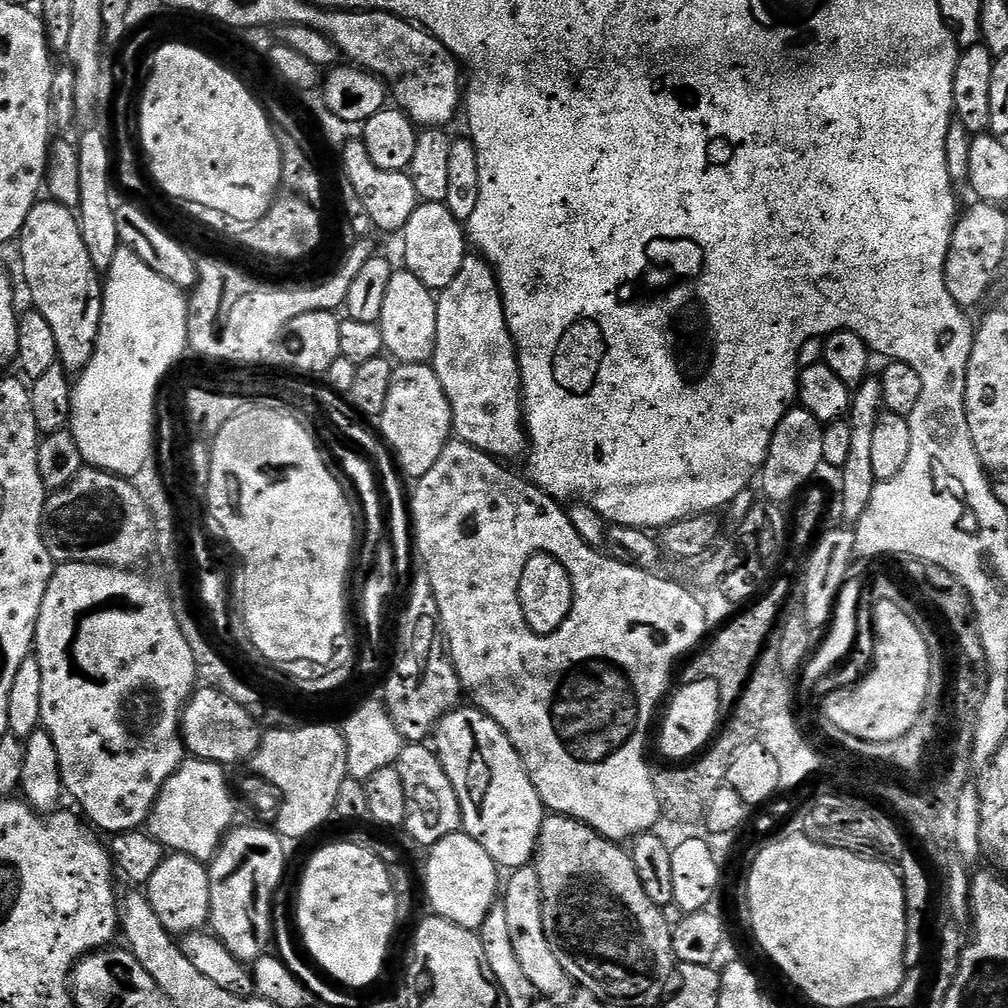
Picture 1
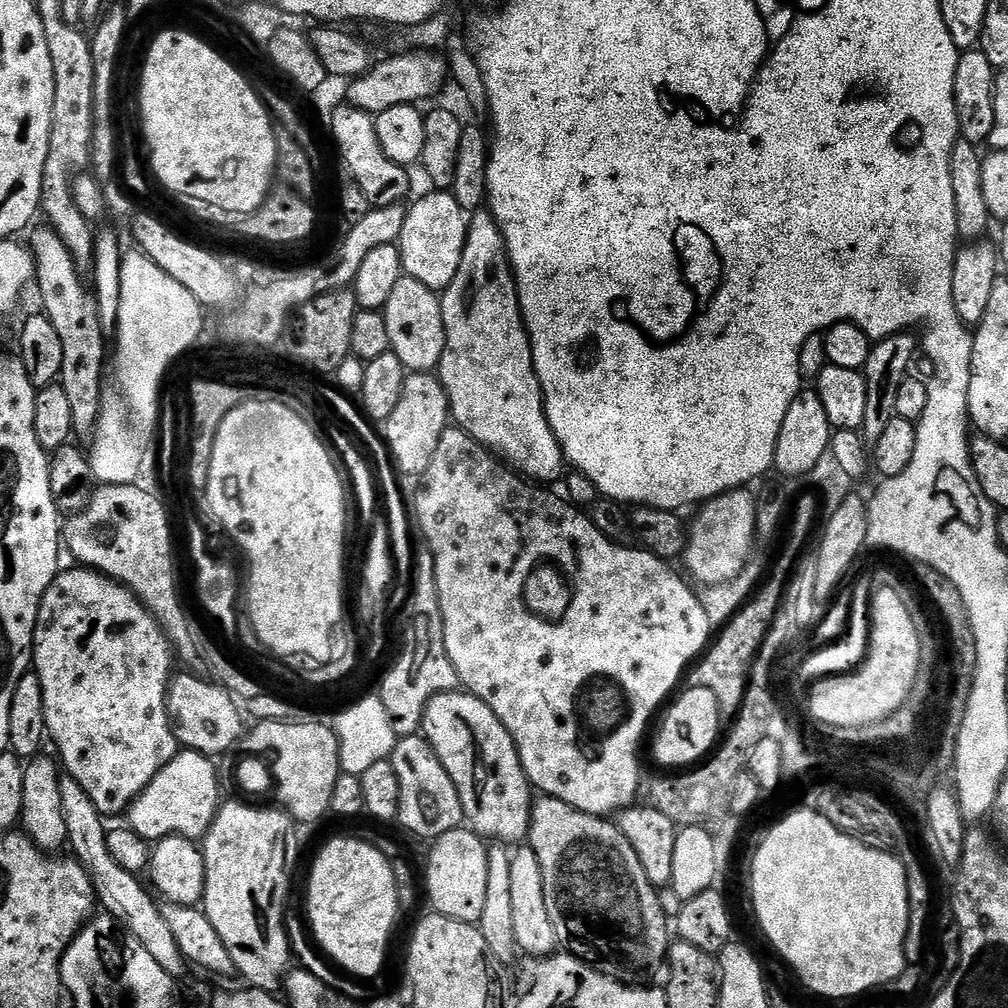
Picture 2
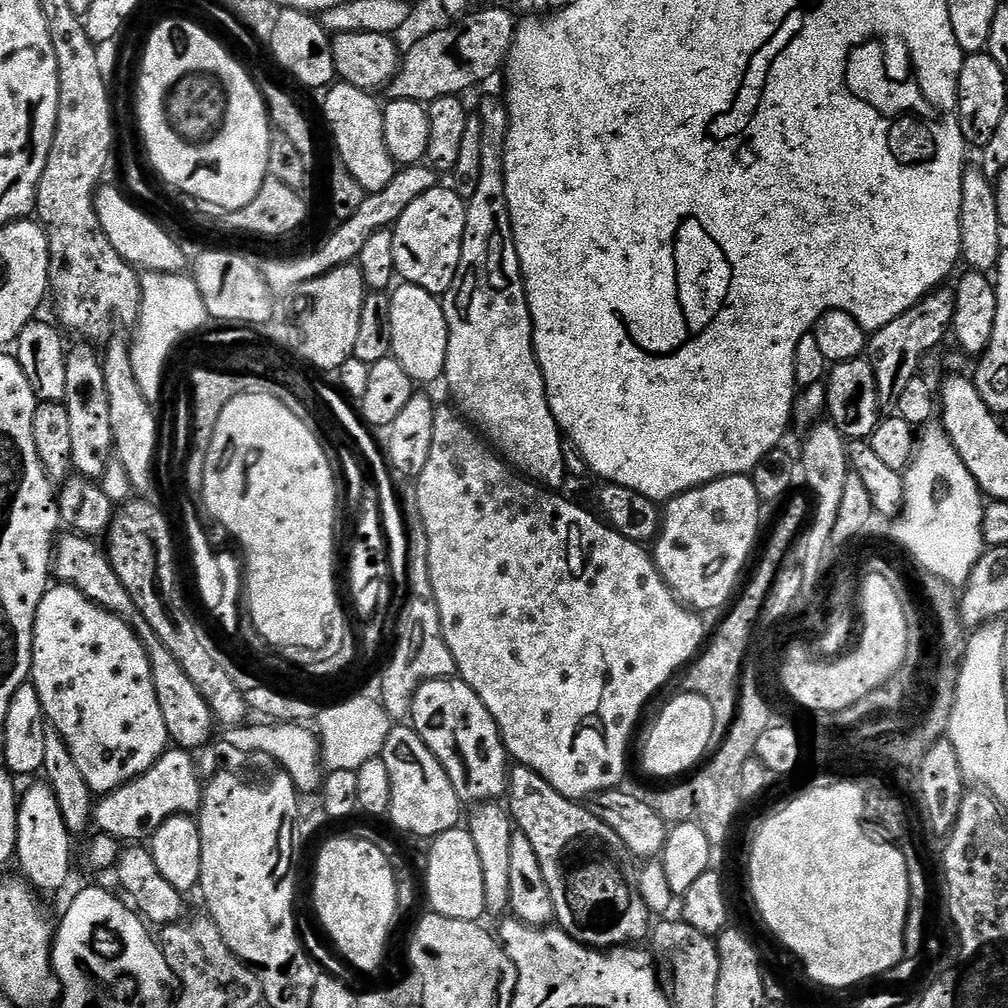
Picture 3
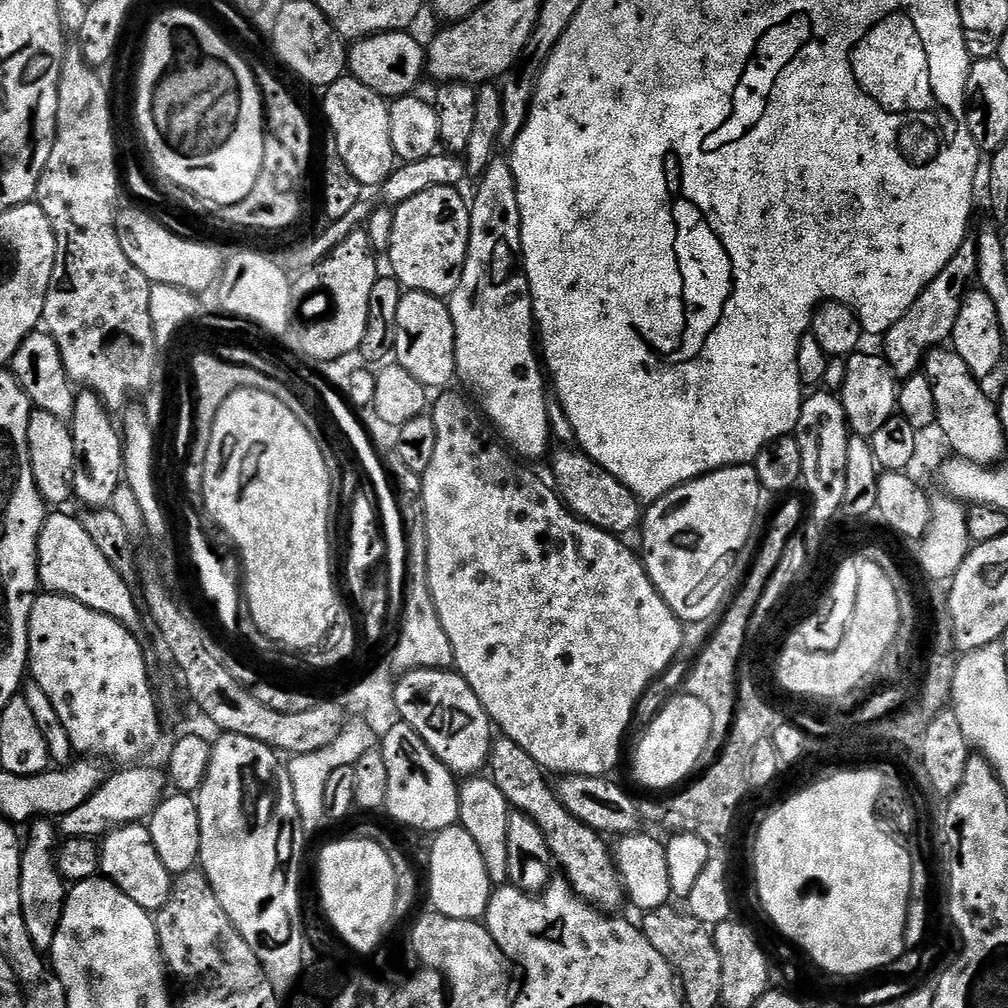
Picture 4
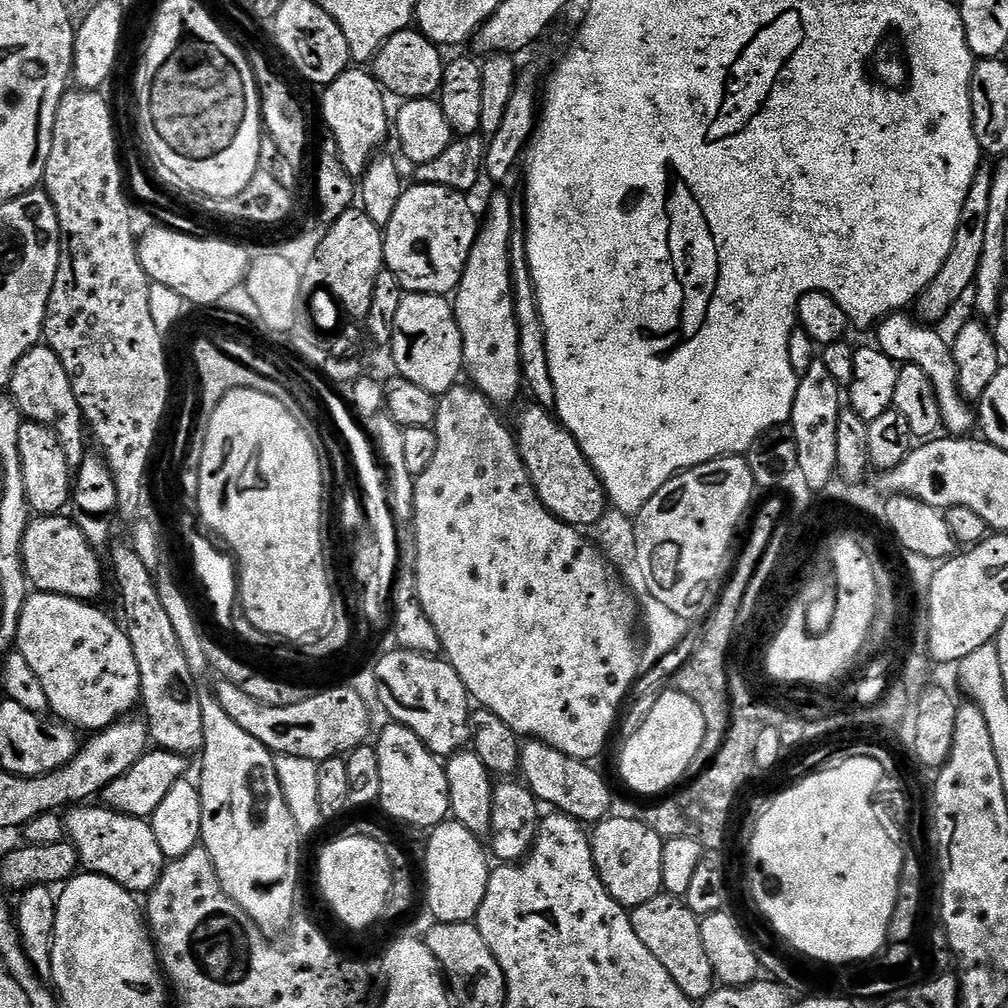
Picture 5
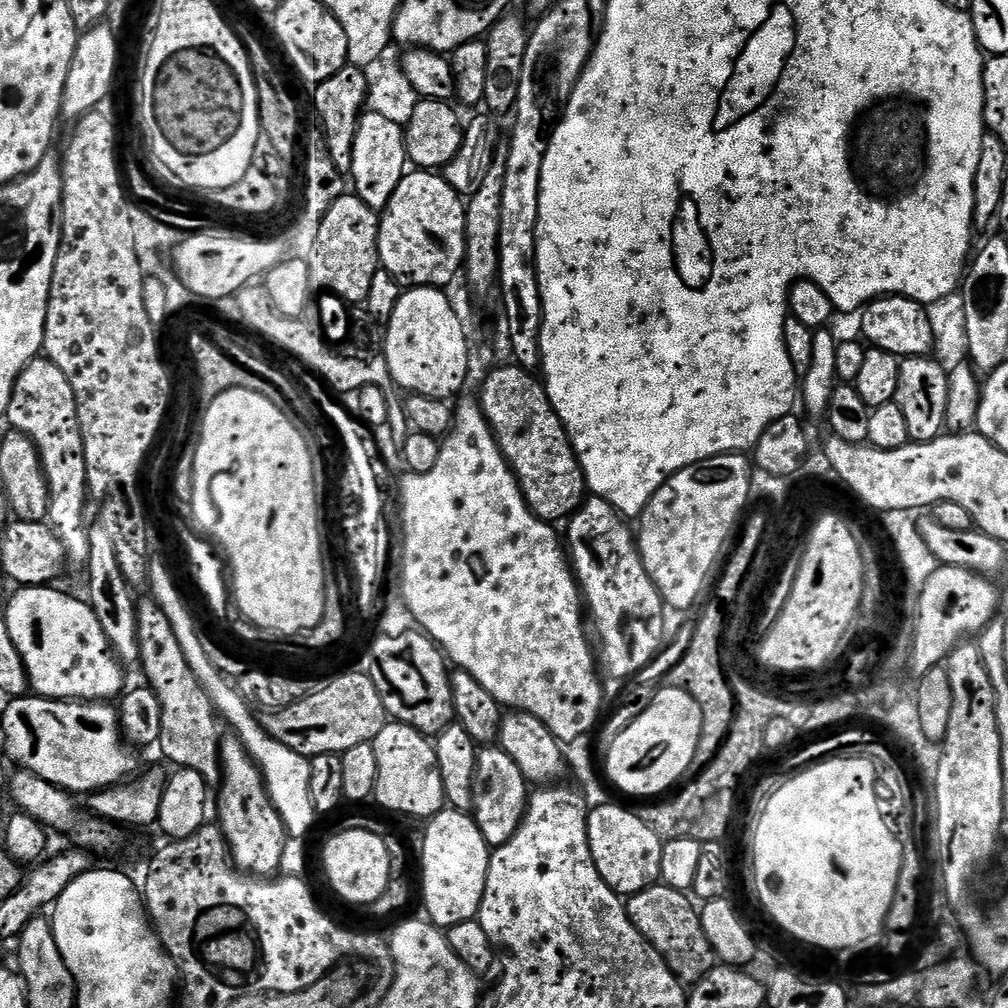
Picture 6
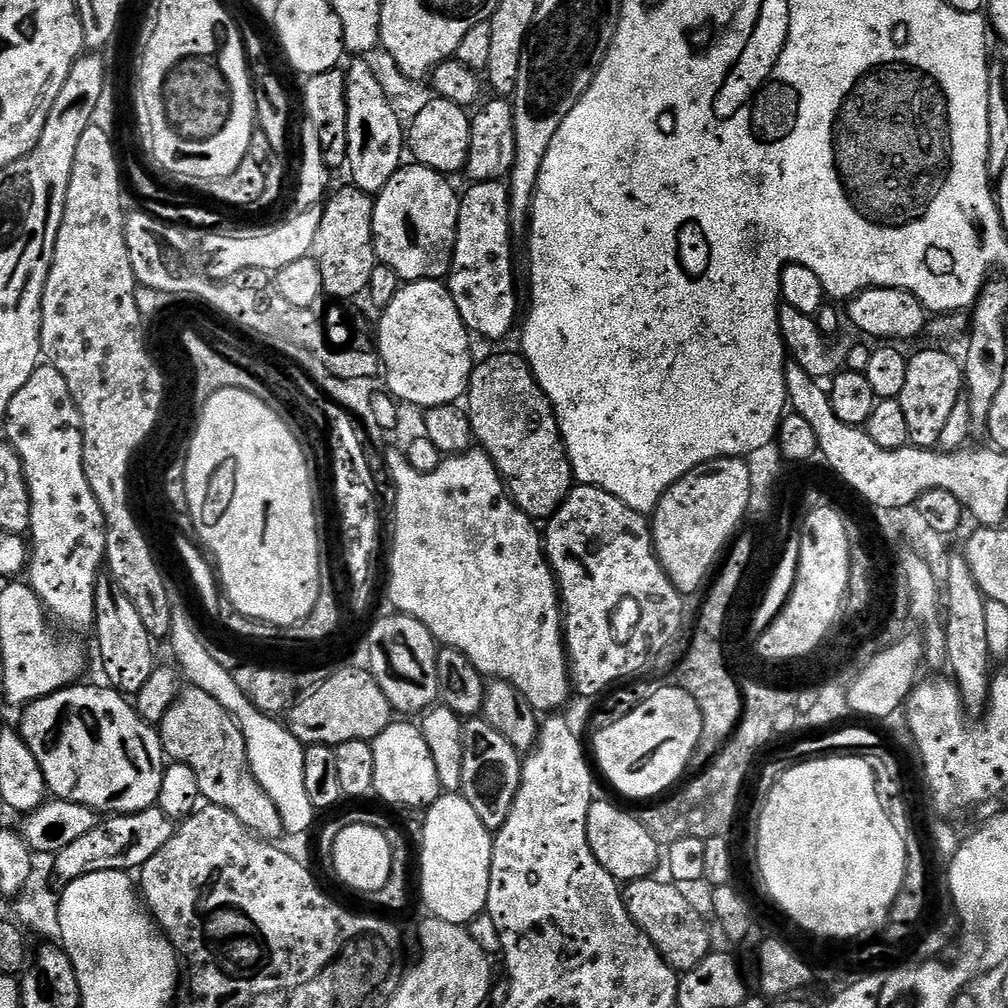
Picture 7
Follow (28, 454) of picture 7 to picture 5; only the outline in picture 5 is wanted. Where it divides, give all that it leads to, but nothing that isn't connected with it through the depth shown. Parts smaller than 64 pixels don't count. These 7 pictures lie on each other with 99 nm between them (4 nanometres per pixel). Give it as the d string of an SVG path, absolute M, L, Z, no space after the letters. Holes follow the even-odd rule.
M41 342L32 348L12 367L12 383L10 399L20 410L21 417L44 424L62 442L62 450L66 450L66 458L73 466L79 466L86 455L86 425L84 415L78 406L78 398L74 398L74 390L70 386L70 378L66 378L66 366L54 354L54 350Z

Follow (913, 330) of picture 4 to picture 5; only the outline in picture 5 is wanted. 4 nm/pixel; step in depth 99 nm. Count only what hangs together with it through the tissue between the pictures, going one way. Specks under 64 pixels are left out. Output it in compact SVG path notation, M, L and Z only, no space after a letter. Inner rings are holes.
M982 166L974 174L970 190L966 190L966 202L962 202L962 218L958 218L958 230L954 234L954 246L942 262L942 270L926 286L926 290L914 301L914 312L923 323L929 326L939 325L939 320L948 316L948 311L964 296L964 291L973 287L978 274L978 262L982 262L982 245L986 239L986 217L990 214L990 182L992 168Z

